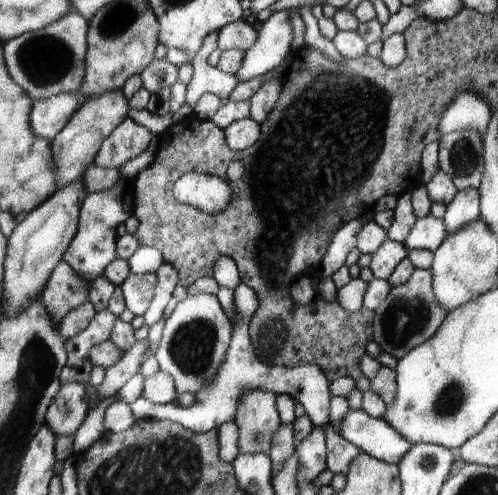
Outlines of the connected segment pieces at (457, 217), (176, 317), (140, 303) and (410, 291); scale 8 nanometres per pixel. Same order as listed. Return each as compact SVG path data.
M477 188L459 190L456 196L447 204L443 219L448 235L459 231L480 217L481 194Z
M200 293L189 295L178 302L175 311L167 320L161 345L155 356L161 370L174 377L179 394L198 394L226 362L232 344L233 320L226 315L217 295Z
M132 273L121 286L125 292L127 305L136 316L145 316L153 300L158 296L158 273Z
M431 268L414 269L404 283L391 287L386 298L376 307L375 341L382 352L396 360L408 355L419 344L426 343L442 326L447 310L437 301L433 291Z

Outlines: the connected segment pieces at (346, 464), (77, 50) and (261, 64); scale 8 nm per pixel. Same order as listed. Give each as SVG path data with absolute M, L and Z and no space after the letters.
M330 424L325 432L325 445L327 448L327 469L336 474L347 476L352 461L357 458L361 450L334 431Z
M76 10L58 23L40 31L29 32L4 44L12 76L34 101L46 100L62 93L81 96L87 80L90 24L91 21Z
M291 10L276 11L263 22L256 42L244 52L243 66L239 68L239 82L262 76L291 54L293 24Z

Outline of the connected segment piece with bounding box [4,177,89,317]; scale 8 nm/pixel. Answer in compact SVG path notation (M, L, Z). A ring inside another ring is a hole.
M82 177L61 188L16 227L14 234L9 238L5 263L6 317L15 317L32 299L42 298L52 273L65 260L67 250L78 234L82 205L88 195L86 180Z

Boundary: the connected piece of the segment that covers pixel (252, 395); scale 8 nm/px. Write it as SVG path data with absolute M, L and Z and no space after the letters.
M261 390L245 391L241 396L236 414L233 416L233 421L239 427L238 452L240 455L258 455L261 453L269 456L269 452L273 448L273 437L281 428L276 399L275 394Z

